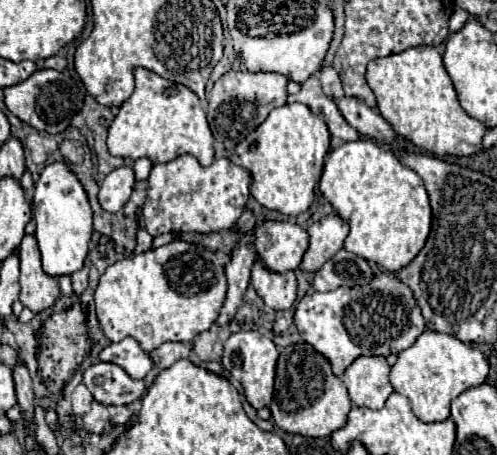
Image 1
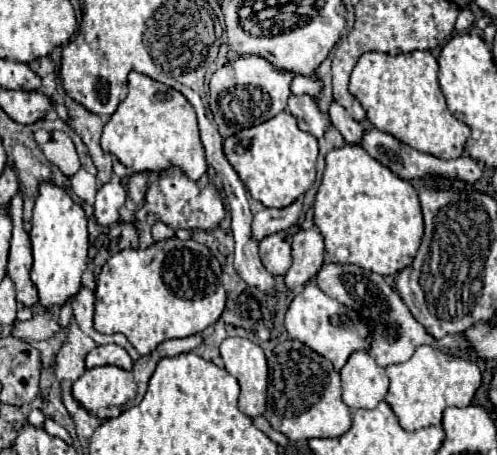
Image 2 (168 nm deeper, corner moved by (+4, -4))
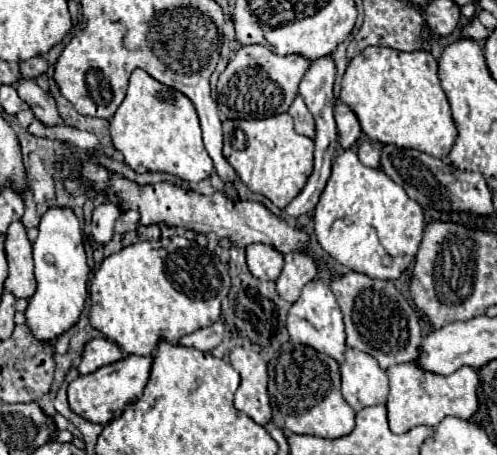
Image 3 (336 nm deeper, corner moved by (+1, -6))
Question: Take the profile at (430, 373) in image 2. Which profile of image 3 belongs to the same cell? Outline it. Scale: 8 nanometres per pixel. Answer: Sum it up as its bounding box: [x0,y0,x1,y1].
[388,362,480,434]

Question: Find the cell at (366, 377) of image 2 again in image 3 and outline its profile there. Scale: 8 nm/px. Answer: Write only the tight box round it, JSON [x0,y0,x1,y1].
[340,348,388,412]

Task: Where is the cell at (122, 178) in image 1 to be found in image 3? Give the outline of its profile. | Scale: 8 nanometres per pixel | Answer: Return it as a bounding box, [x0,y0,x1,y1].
[92,200,120,244]

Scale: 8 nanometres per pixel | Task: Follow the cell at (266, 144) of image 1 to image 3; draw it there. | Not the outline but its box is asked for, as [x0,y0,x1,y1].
[222,114,314,210]

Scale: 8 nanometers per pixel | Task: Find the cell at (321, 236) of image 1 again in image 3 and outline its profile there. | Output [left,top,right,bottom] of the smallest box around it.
[276,252,318,302]

